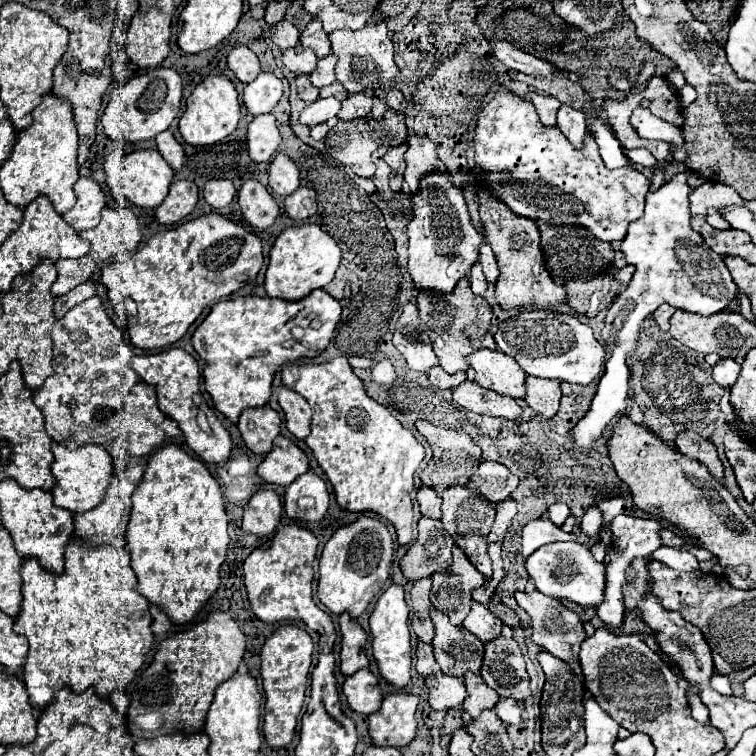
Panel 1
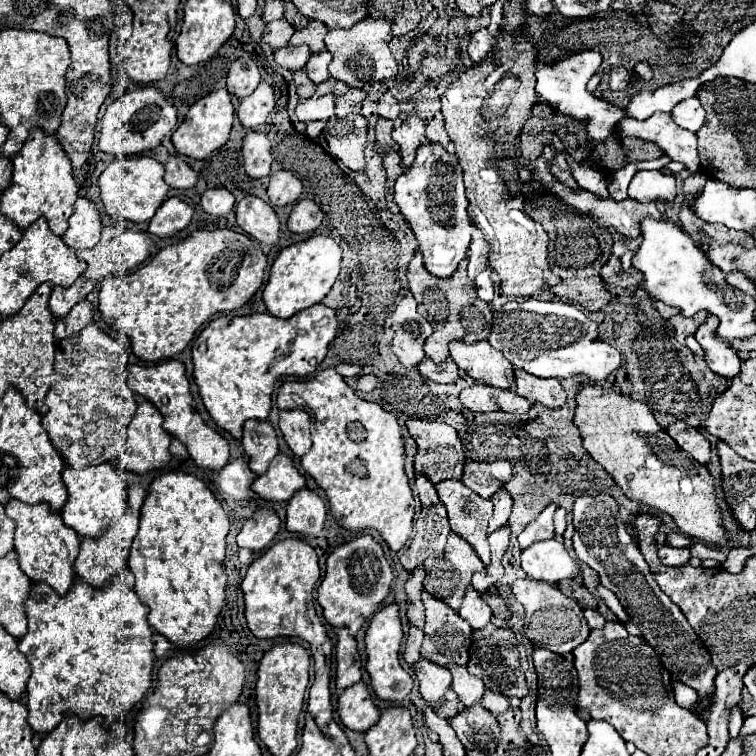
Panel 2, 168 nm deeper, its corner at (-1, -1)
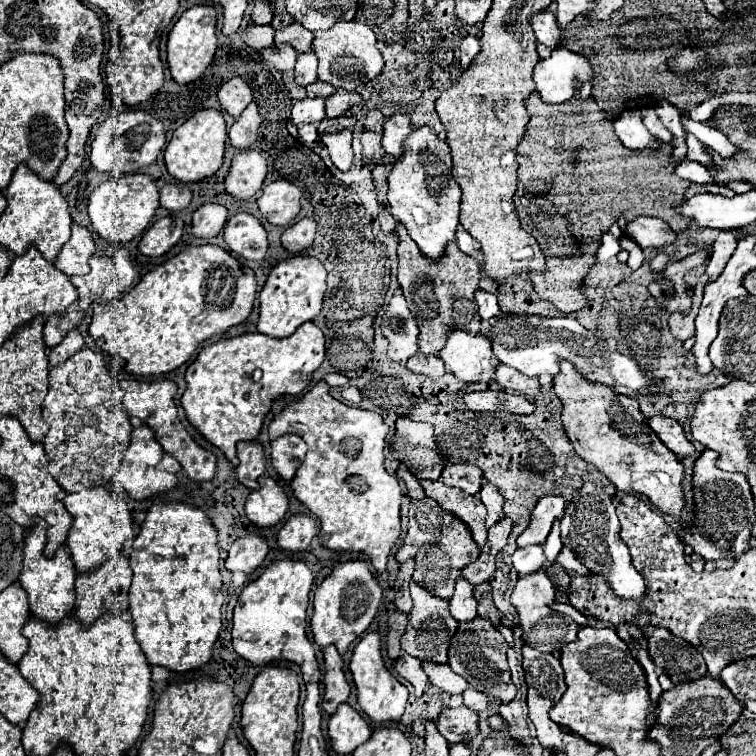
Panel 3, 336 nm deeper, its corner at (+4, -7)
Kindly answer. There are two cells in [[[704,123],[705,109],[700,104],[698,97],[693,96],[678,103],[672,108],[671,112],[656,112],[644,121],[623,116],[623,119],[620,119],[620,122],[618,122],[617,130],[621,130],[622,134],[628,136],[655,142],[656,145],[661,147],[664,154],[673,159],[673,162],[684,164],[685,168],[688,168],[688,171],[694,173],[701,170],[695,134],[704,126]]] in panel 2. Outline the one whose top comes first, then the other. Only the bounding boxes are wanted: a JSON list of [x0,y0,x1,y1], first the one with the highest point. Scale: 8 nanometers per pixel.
[[671,96,705,133],[617,112,701,173]]

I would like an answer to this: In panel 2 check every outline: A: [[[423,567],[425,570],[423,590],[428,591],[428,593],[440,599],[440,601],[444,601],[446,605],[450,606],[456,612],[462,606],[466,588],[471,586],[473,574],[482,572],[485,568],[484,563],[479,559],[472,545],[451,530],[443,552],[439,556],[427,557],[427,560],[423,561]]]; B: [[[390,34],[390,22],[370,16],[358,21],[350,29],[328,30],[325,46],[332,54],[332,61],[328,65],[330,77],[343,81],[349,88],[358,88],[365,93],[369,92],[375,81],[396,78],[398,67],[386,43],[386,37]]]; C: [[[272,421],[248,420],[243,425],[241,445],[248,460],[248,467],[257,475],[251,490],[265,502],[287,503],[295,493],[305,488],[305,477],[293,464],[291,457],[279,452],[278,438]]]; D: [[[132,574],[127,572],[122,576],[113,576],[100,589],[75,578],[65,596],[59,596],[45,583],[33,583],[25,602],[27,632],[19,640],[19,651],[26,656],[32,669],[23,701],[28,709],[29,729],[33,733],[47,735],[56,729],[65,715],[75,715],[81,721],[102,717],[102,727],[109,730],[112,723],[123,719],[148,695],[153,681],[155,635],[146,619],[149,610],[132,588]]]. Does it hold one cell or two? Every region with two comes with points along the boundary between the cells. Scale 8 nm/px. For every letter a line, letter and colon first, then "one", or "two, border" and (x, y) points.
A: one
B: one
C: two, border (278, 451), (267, 468), (257, 476)
D: one

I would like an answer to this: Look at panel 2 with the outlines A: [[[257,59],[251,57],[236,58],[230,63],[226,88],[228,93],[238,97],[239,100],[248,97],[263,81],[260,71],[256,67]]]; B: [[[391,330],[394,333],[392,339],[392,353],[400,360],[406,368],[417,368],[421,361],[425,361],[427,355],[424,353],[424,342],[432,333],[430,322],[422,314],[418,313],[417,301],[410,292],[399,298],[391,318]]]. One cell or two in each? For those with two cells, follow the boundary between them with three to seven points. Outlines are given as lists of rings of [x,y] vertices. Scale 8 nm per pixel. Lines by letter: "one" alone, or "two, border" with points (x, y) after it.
A: one
B: one

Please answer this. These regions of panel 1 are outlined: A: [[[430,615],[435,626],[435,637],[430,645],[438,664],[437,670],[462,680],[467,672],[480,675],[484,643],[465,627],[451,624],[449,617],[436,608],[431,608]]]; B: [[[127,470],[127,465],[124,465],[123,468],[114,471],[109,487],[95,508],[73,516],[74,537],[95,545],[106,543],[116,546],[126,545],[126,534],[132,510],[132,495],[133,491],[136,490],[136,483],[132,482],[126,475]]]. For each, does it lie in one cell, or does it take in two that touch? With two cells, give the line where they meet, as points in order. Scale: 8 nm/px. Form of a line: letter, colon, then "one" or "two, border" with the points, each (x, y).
A: one
B: one

